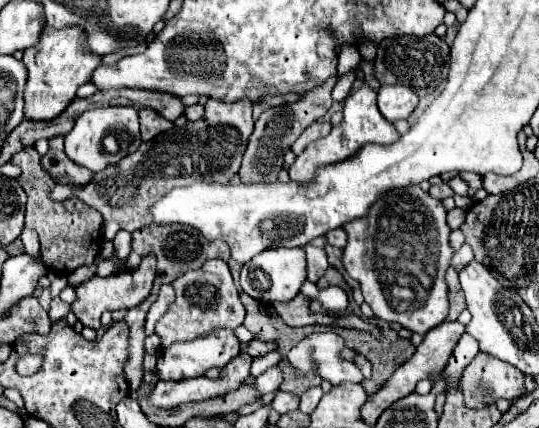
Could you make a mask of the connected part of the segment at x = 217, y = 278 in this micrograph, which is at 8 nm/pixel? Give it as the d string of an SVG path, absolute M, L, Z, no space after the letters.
M207 260L201 268L187 270L183 276L175 278L171 286L175 288L175 302L155 324L155 332L161 338L161 348L175 342L195 340L203 332L211 332L215 328L235 330L245 320L245 306L239 300L239 292L225 260Z

